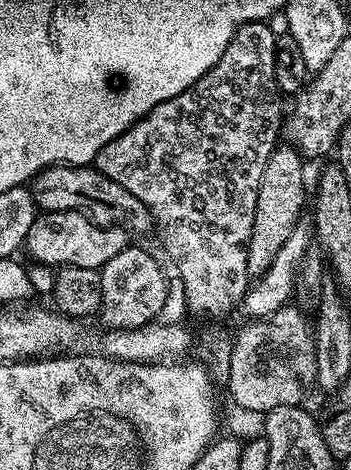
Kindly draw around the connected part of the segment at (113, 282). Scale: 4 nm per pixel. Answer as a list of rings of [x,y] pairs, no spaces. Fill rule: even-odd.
[[[128,246],[101,268],[102,307],[100,317],[110,330],[145,328],[161,317],[164,298],[168,294],[168,277],[142,248]]]

